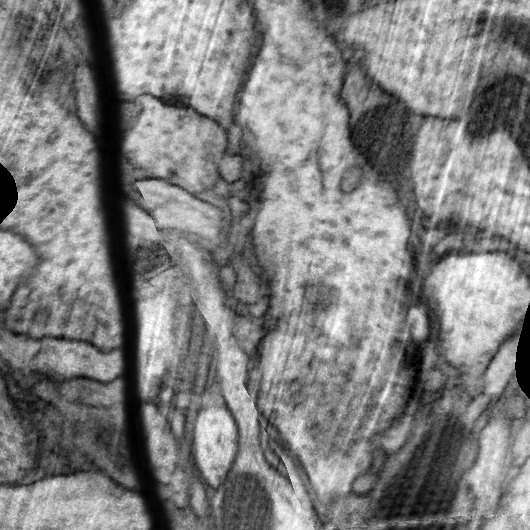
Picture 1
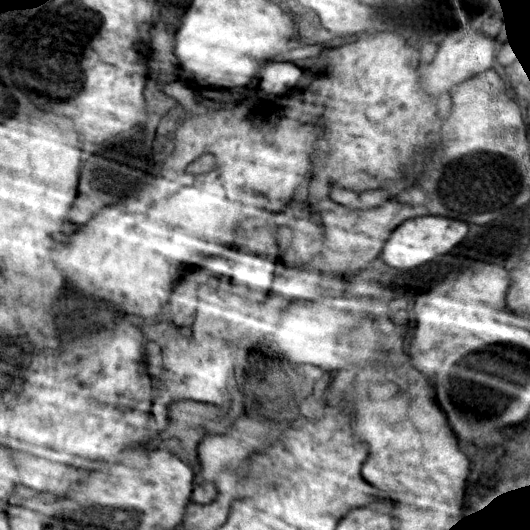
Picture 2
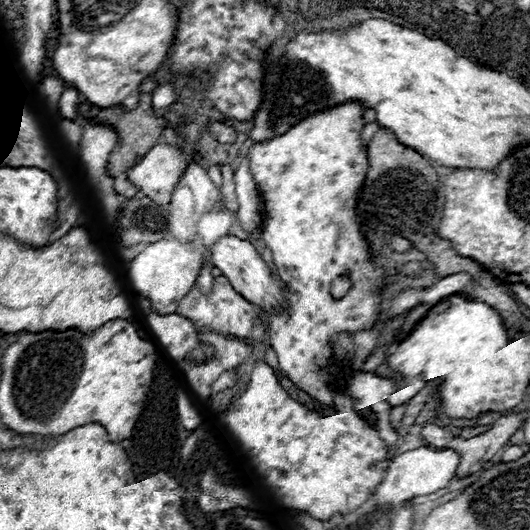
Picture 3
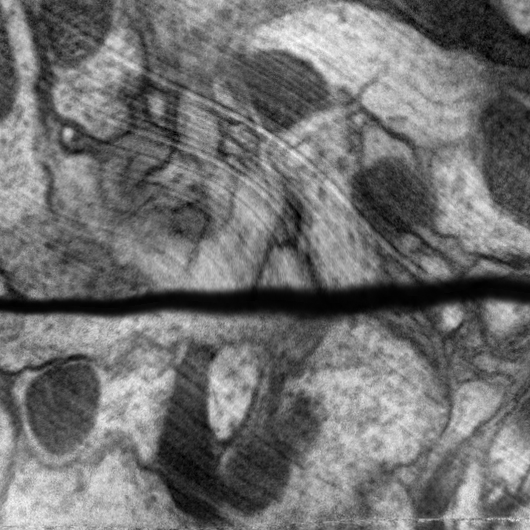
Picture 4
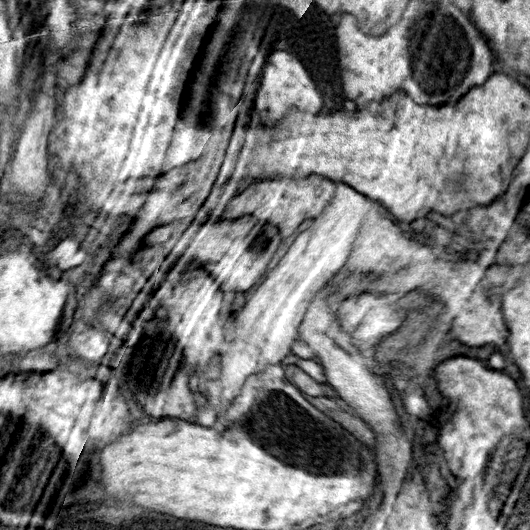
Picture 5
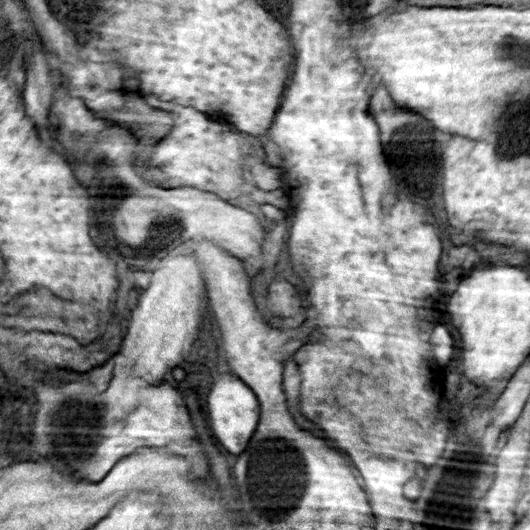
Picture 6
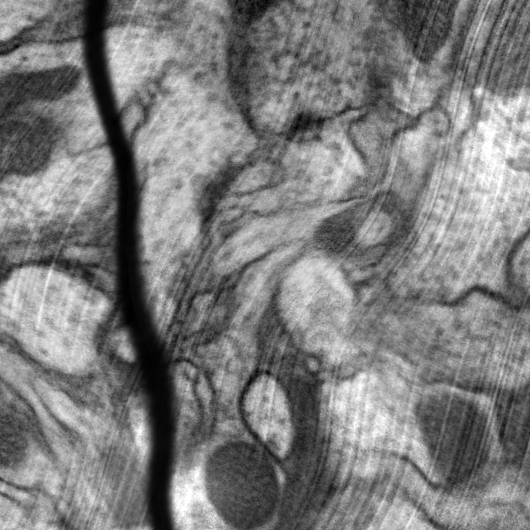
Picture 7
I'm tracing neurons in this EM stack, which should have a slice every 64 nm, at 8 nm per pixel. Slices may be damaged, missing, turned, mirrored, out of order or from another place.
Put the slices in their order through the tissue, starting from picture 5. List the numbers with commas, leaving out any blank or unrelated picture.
5, 4, 3, 2, 7, 6, 1

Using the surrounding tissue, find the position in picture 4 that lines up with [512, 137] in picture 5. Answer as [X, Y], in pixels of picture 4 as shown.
[10, 322]

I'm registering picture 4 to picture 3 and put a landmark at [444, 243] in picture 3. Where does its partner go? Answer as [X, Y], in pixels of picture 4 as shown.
[450, 241]

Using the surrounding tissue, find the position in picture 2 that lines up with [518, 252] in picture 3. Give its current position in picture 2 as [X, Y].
[114, 57]

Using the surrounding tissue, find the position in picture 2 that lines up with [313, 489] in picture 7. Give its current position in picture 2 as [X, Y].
[500, 241]

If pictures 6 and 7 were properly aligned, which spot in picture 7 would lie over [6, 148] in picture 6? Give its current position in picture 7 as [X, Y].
[489, 151]

